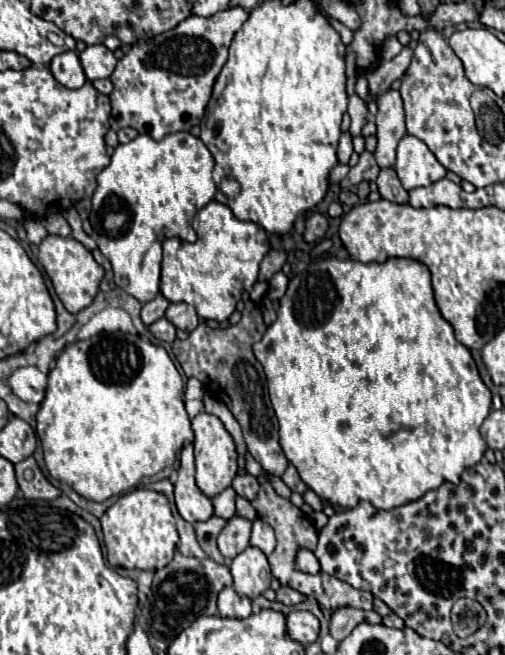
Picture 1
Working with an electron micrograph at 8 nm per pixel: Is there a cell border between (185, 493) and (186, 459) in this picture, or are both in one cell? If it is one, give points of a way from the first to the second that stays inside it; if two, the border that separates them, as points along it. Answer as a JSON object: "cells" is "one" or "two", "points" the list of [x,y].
{"cells":"one","points":[[183,476]]}

